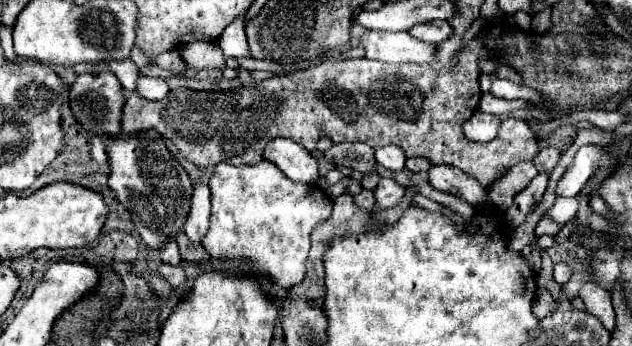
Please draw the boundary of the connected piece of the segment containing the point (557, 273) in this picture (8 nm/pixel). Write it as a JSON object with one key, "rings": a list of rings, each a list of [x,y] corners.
{"rings":[[[566,262],[554,264],[554,280],[556,280],[558,284],[566,284],[566,282],[570,280],[570,276],[572,276],[570,264],[566,264]]]}

